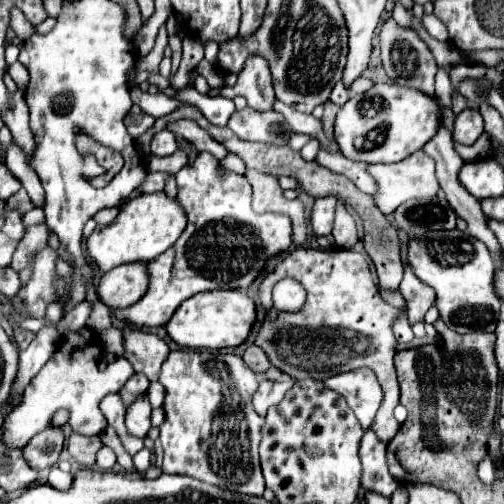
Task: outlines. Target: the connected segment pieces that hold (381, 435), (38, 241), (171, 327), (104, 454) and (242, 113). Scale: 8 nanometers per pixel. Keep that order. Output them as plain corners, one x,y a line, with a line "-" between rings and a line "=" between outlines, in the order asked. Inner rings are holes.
299,246
293,252
289,252
261,280
261,284
259,284
259,300
261,300
261,304
265,308
265,320
263,320
263,326
259,328
255,344
259,348
263,348
263,352
271,360
271,364
275,368
279,368
283,374
287,374
287,376
291,376
295,380
303,380
303,378
327,380
329,376
335,376
335,374
341,374
341,372
349,372
349,370
357,370
361,366
367,366
367,368
371,368
377,374
379,384
381,384
383,394
385,394
385,406
381,406
379,412
377,412
377,418
375,418
375,424
373,424
373,432
377,434
379,440
389,442
400,428
393,414
395,406
399,402
399,384
397,384
397,374
395,366
393,366
393,356
395,356
395,346
397,346
397,340
393,336
393,322
397,320
401,310
391,306
391,304
387,304
379,296
377,278
371,272
371,266
369,266
367,258
363,254
359,254
359,252
337,248
337,246
331,248
331,250
-
287,276
291,276
291,278
295,278
297,282
303,284
303,288
307,290
307,302
305,302
305,306
299,312
279,312
277,320
271,322
269,320
269,310
273,308
271,290
279,282
279,278
287,278
=
37,224
37,226
27,228
21,244
17,246
17,252
13,254
11,268
15,272
21,272
27,266
31,254
35,254
35,252
39,252
41,248
47,246
47,234
49,234
49,228
45,224
=
211,290
191,296
189,300
181,302
177,312
165,324
167,334
175,344
181,348
233,348
245,342
253,322
255,322
255,304
253,300
241,290
=
103,446
99,452
97,452
97,468
101,472
109,472
113,470
117,464
115,464
115,452
109,448
109,446
=
243,108
231,116
227,126
241,140
263,142
269,146
289,146
289,138
295,134
283,114
275,110
257,112
253,108

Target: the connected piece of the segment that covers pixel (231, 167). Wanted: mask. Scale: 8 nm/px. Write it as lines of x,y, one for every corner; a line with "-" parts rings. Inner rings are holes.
229,152
223,160
219,160
219,166
221,166
223,170
227,170
227,172
235,172
235,174
239,174
239,176
245,174
245,164
243,164
243,160
241,160
239,156
231,154
231,152

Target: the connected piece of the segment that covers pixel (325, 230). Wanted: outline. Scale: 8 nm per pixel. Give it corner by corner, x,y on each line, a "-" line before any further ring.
327,196
323,200
315,200
313,212
311,212
311,232
315,236
329,236
331,234
335,206
337,206
337,200
333,196

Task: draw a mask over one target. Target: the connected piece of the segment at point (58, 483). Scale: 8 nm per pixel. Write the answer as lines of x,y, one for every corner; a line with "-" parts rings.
53,466
51,472
49,472
49,484
53,488
57,488
57,490
69,490
71,484
73,484
73,474
71,472
63,472
57,466

